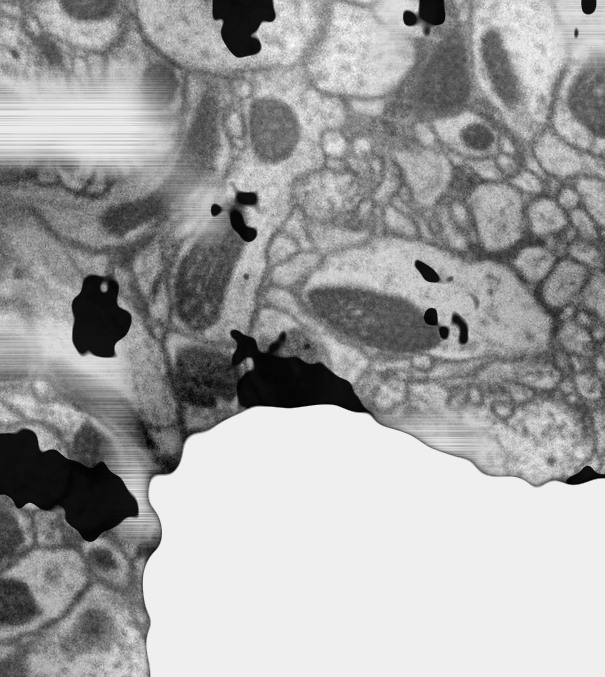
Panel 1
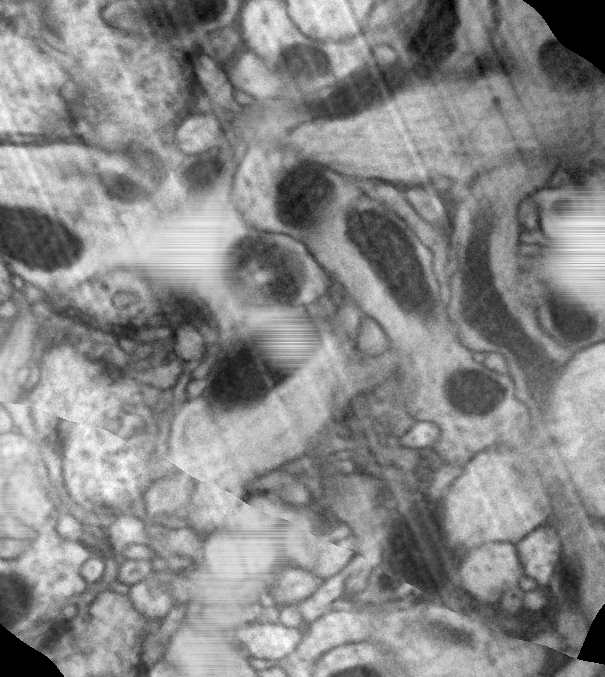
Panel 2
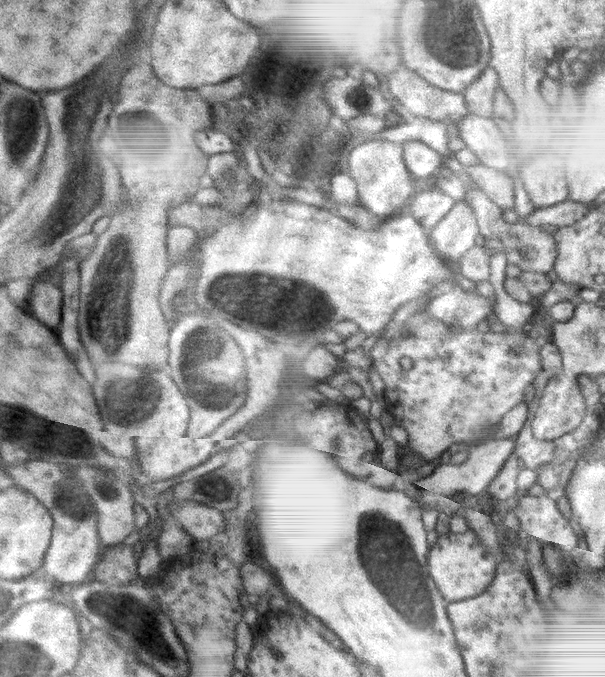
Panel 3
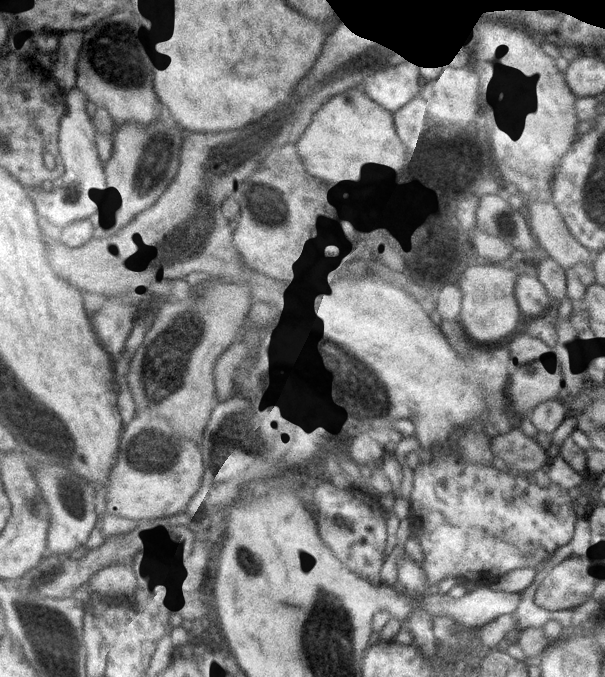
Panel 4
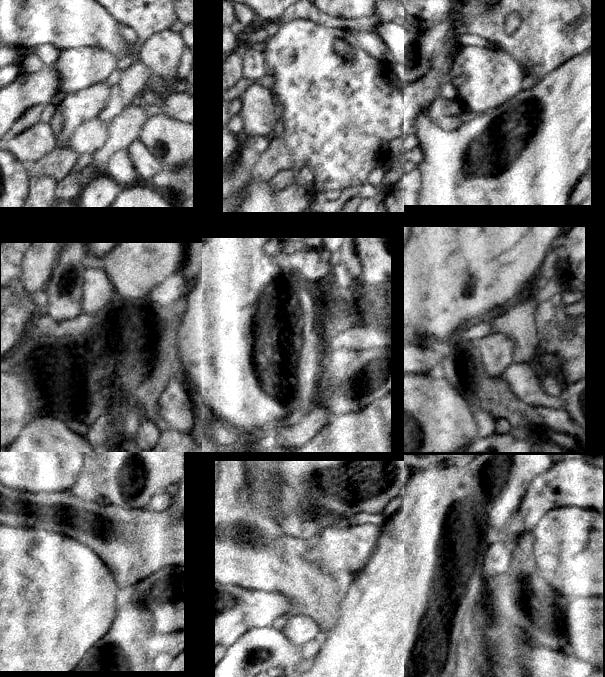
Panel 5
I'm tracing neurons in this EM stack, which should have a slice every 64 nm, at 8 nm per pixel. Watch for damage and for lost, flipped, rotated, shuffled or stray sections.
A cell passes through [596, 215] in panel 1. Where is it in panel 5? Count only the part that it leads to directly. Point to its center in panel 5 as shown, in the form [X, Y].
[78, 106]

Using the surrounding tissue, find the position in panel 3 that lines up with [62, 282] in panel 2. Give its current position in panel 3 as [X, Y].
[399, 506]

